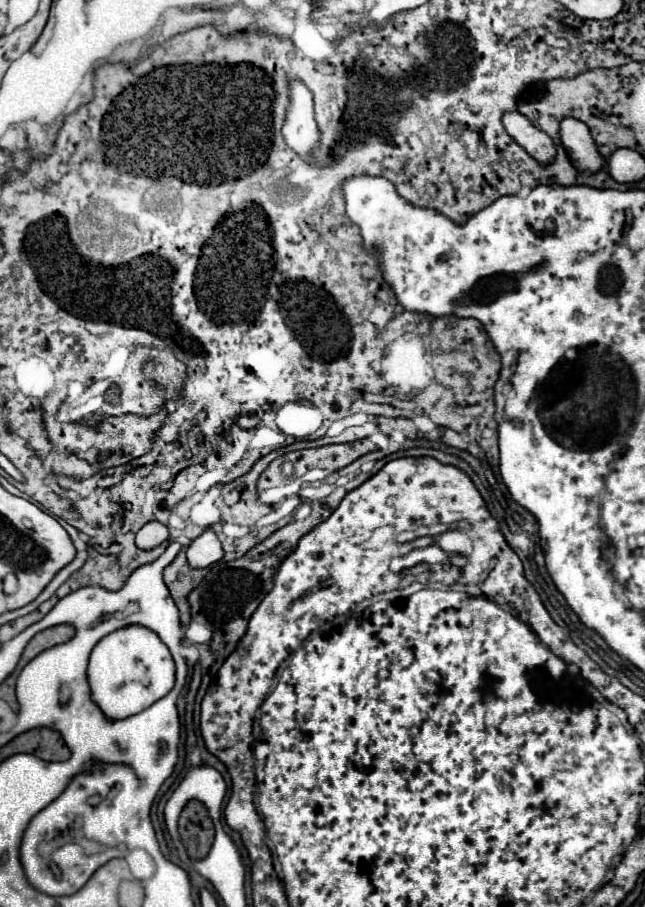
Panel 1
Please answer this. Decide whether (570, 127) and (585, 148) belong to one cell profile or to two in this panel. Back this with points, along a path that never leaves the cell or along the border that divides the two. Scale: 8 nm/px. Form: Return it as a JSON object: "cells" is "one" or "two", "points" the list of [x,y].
{"cells":"one","points":[[573,139]]}

